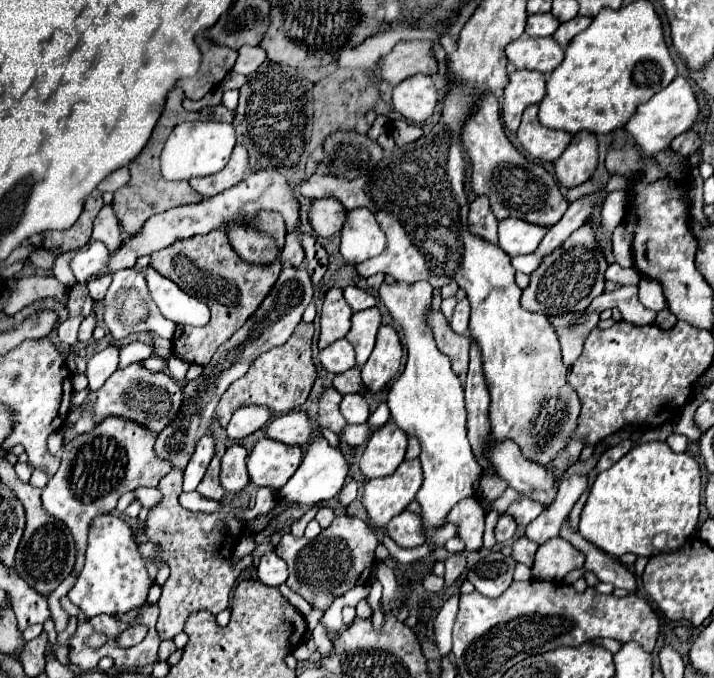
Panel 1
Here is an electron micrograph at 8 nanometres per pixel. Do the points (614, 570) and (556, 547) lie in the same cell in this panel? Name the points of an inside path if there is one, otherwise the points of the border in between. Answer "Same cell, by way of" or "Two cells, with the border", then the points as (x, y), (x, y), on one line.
Two cells, with the border (559, 536), (569, 541), (585, 555), (584, 566), (581, 569), (568, 573), (563, 582)

